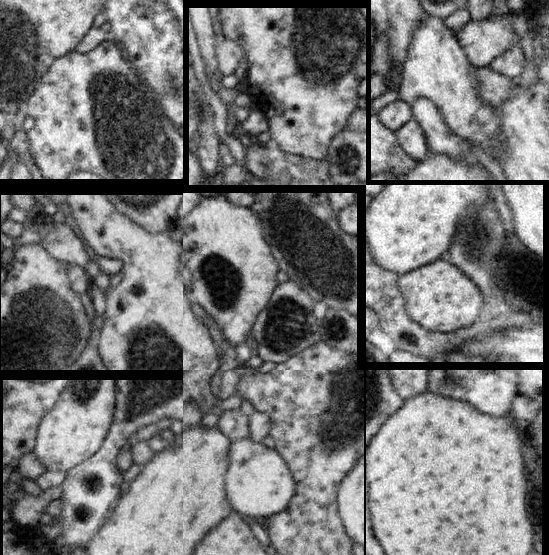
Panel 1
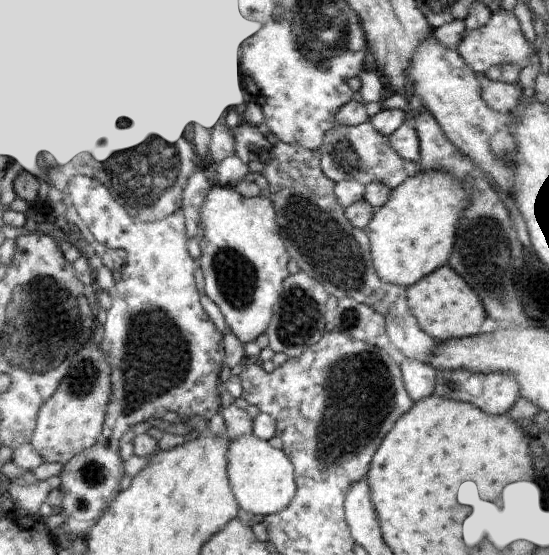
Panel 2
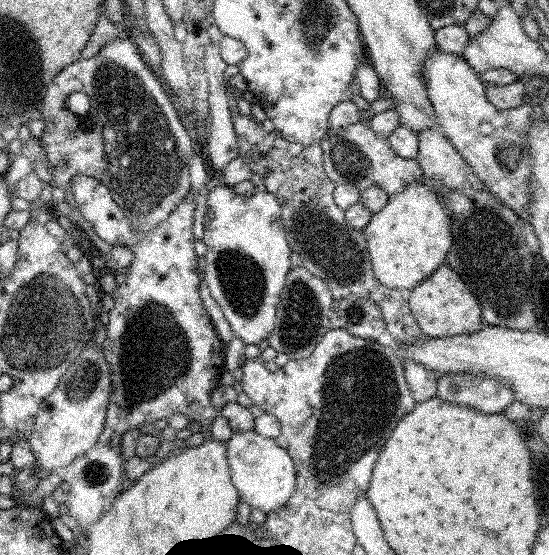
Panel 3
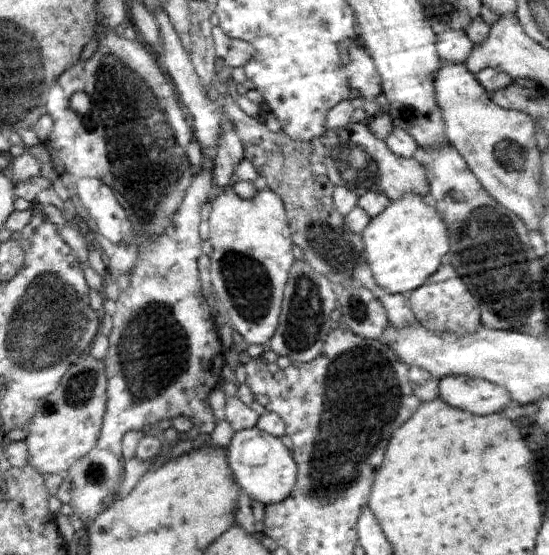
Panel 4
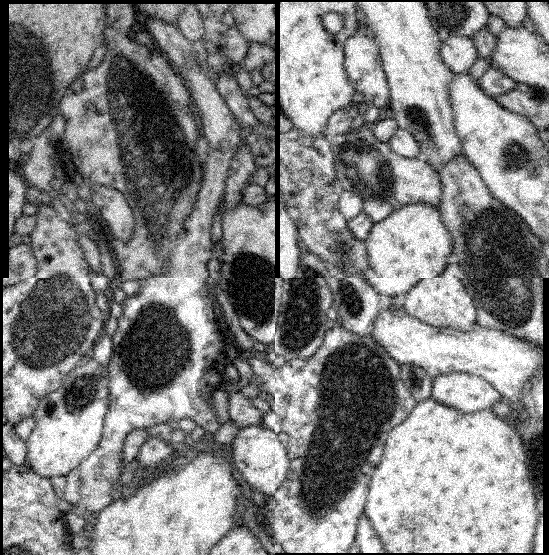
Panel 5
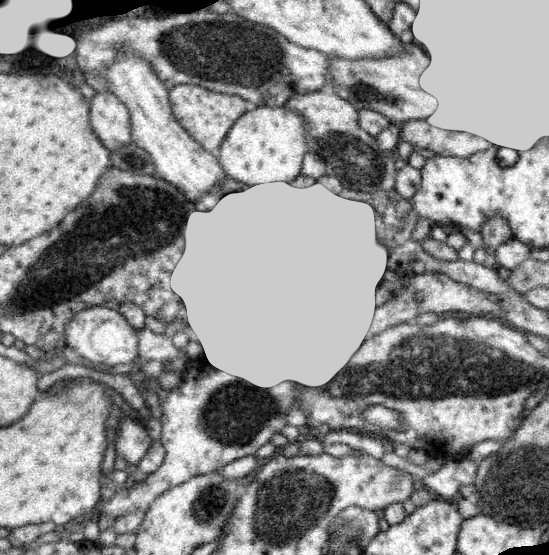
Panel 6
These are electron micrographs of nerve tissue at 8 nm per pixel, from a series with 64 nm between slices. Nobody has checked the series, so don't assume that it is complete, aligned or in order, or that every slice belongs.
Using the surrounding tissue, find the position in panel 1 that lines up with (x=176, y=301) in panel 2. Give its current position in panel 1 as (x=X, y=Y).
(x=176, y=311)

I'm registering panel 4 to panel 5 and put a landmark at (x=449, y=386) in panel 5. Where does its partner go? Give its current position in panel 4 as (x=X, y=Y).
(x=455, y=388)

